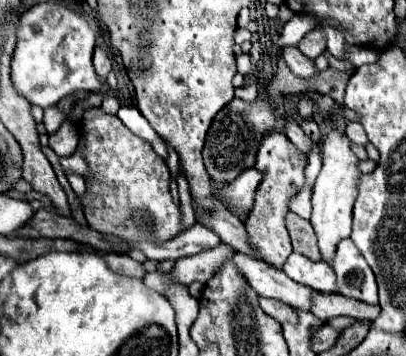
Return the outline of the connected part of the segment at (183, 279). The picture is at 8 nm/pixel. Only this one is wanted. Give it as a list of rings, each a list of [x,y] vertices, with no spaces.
[[[221,243],[193,257],[183,257],[175,263],[171,277],[181,285],[191,285],[193,281],[207,283],[215,275],[215,271],[219,271],[219,267],[223,267],[227,259],[231,259],[235,253],[237,251],[233,247],[227,247],[225,243]]]

